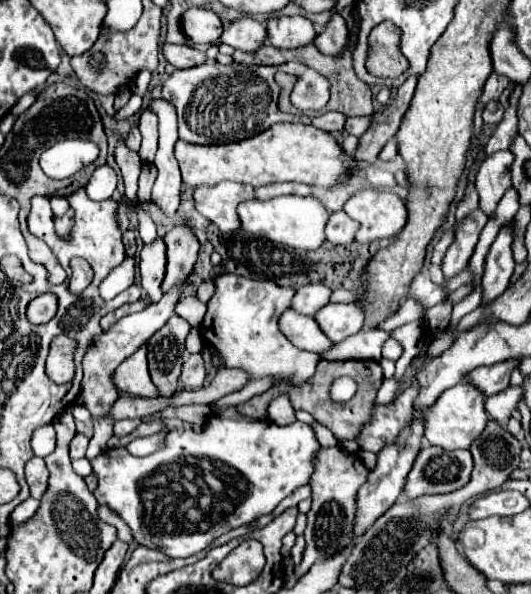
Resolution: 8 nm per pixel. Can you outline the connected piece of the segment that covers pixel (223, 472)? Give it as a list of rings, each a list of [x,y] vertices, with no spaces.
[[[214,415],[202,433],[172,429],[164,439],[164,447],[146,457],[134,457],[126,449],[106,449],[90,459],[92,471],[98,477],[94,497],[130,525],[132,535],[140,545],[160,549],[168,557],[190,557],[230,529],[272,513],[294,489],[308,485],[314,473],[312,461],[318,451],[320,443],[306,423],[296,421],[282,427],[268,419],[222,419]]]

